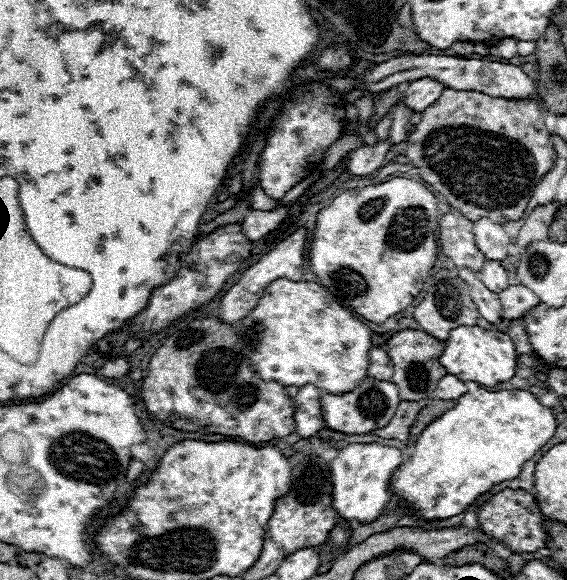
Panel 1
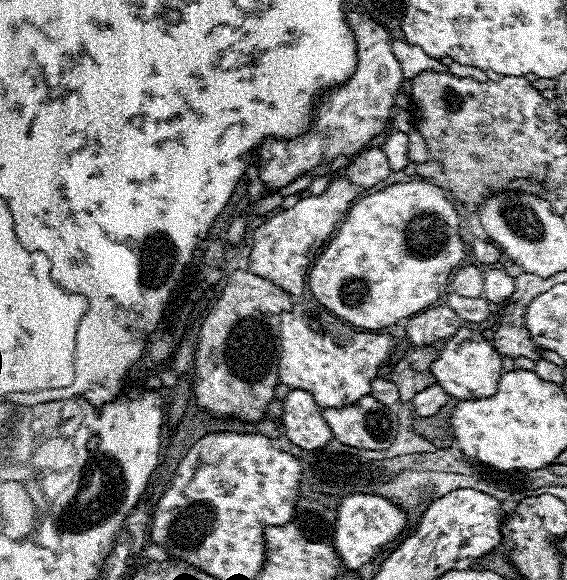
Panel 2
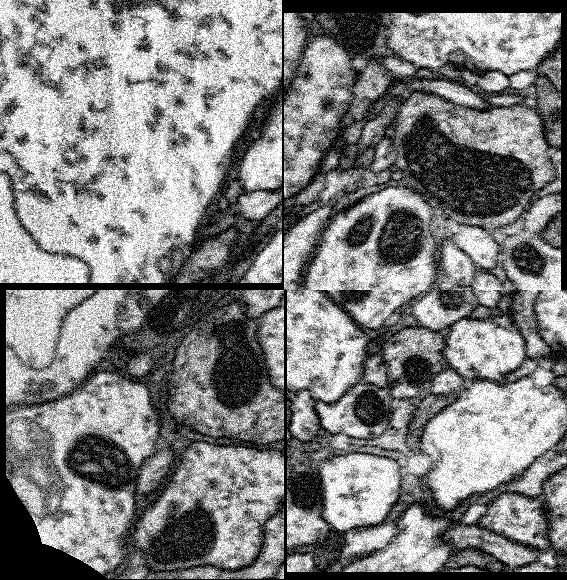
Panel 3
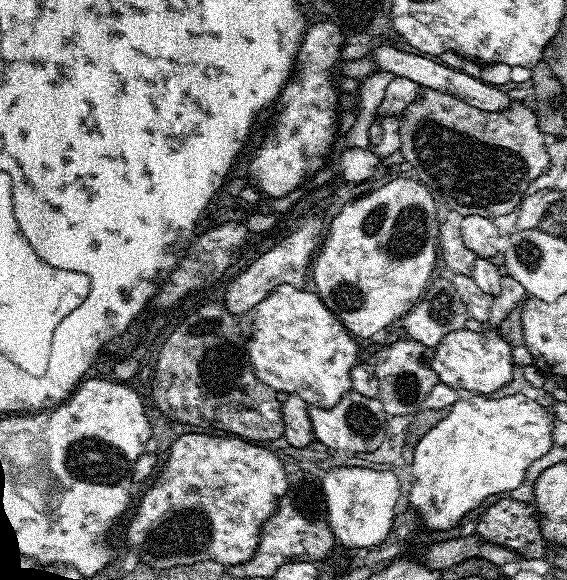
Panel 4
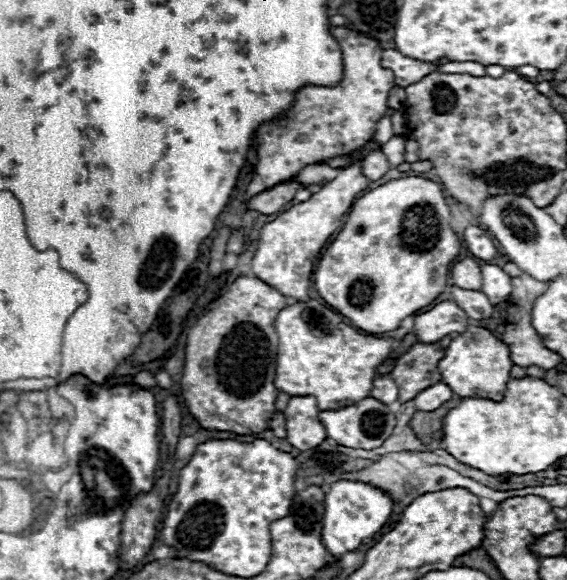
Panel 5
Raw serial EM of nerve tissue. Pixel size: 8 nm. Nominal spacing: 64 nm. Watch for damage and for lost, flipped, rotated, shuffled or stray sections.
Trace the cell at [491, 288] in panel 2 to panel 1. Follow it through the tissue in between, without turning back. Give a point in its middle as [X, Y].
[496, 278]

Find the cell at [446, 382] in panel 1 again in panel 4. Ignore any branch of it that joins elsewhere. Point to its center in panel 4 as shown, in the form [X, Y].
[442, 396]

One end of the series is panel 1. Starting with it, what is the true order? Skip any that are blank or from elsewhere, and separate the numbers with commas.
1, 4, 3, 5, 2

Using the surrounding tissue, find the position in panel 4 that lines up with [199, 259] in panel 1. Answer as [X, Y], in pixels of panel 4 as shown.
[200, 247]

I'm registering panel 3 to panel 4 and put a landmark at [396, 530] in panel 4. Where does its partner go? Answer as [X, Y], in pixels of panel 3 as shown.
[393, 513]

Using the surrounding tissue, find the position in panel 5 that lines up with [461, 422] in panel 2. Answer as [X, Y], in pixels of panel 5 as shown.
[460, 424]

